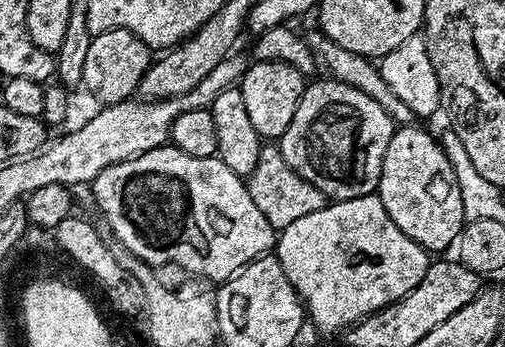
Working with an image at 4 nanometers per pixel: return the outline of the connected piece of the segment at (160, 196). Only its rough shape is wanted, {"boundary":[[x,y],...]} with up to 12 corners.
{"boundary":[[166,144],[91,190],[136,261],[220,284],[275,246],[246,179]]}

